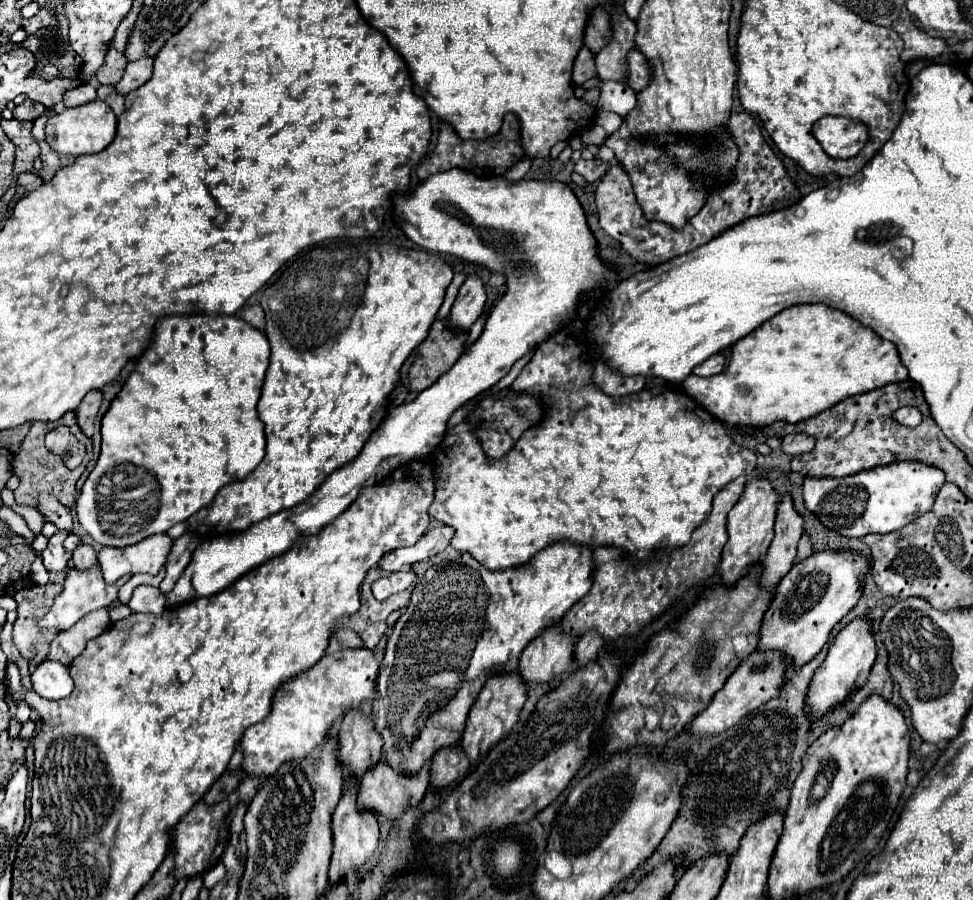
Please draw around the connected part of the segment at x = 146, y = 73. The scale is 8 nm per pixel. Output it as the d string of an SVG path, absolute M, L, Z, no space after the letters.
M150 56L134 60L134 62L128 62L122 80L116 84L116 90L120 94L128 94L128 92L140 88L152 76L152 66L154 66L154 58L150 58Z

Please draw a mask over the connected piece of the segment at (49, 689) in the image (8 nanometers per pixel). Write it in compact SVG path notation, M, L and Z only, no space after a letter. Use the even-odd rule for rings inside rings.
M44 660L34 668L30 678L32 678L34 692L38 692L42 698L48 698L48 700L66 698L74 688L68 668L60 662Z

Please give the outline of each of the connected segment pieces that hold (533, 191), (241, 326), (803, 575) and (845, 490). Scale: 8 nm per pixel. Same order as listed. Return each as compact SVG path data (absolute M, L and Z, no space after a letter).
M452 168L452 172L430 176L414 192L396 196L394 214L414 244L506 276L506 292L488 314L482 336L436 384L420 392L416 400L394 408L374 430L360 456L332 472L304 504L268 516L268 520L252 524L248 532L230 532L202 542L168 594L168 606L222 592L238 576L284 554L300 538L320 532L364 488L376 486L376 482L384 480L398 466L432 454L442 442L446 422L454 410L490 390L510 372L516 360L552 338L560 328L578 320L578 304L584 292L596 288L608 290L608 286L616 286L620 276L616 264L606 264L600 258L584 208L570 186L558 180L508 182L502 176L482 180L470 172Z
M198 314L198 316L170 316L170 318L160 320L156 324L156 334L154 334L152 344L140 356L138 366L136 366L136 372L140 372L142 376L132 374L126 380L124 388L114 398L114 402L110 404L108 412L102 418L102 452L100 452L96 468L90 472L88 480L82 486L80 498L76 500L78 522L86 530L86 534L90 534L102 546L126 548L126 546L138 544L140 540L144 540L148 536L168 532L174 524L184 522L192 514L196 514L198 510L210 506L212 500L216 498L218 490L224 488L226 484L244 480L264 458L264 446L266 446L264 424L260 422L260 418L256 414L256 404L258 404L258 398L260 398L260 388L262 388L266 370L268 370L268 364L270 364L268 338L264 336L262 330L252 328L250 324L246 324L244 320L240 320L236 316L214 316L214 318L208 318L206 314Z
M814 552L810 558L792 566L778 584L774 598L764 614L760 628L760 652L780 652L790 660L786 674L810 662L828 642L832 628L856 606L868 562L858 552Z
M894 462L846 478L804 478L804 504L828 528L846 538L888 534L928 512L944 484L944 472L922 462Z

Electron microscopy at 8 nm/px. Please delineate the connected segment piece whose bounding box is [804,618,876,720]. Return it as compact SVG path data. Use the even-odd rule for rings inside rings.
M856 618L838 632L838 636L834 638L834 642L828 650L826 660L820 664L820 668L816 670L816 674L812 678L812 684L808 686L806 706L804 706L804 712L808 712L808 718L810 720L820 718L828 710L844 704L850 698L854 686L866 684L874 660L876 660L876 644L874 644L874 638L870 632L870 624L866 618Z

